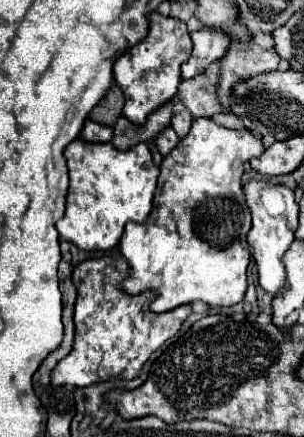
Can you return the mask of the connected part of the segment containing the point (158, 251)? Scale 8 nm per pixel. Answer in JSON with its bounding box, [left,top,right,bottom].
[120,119,264,313]

